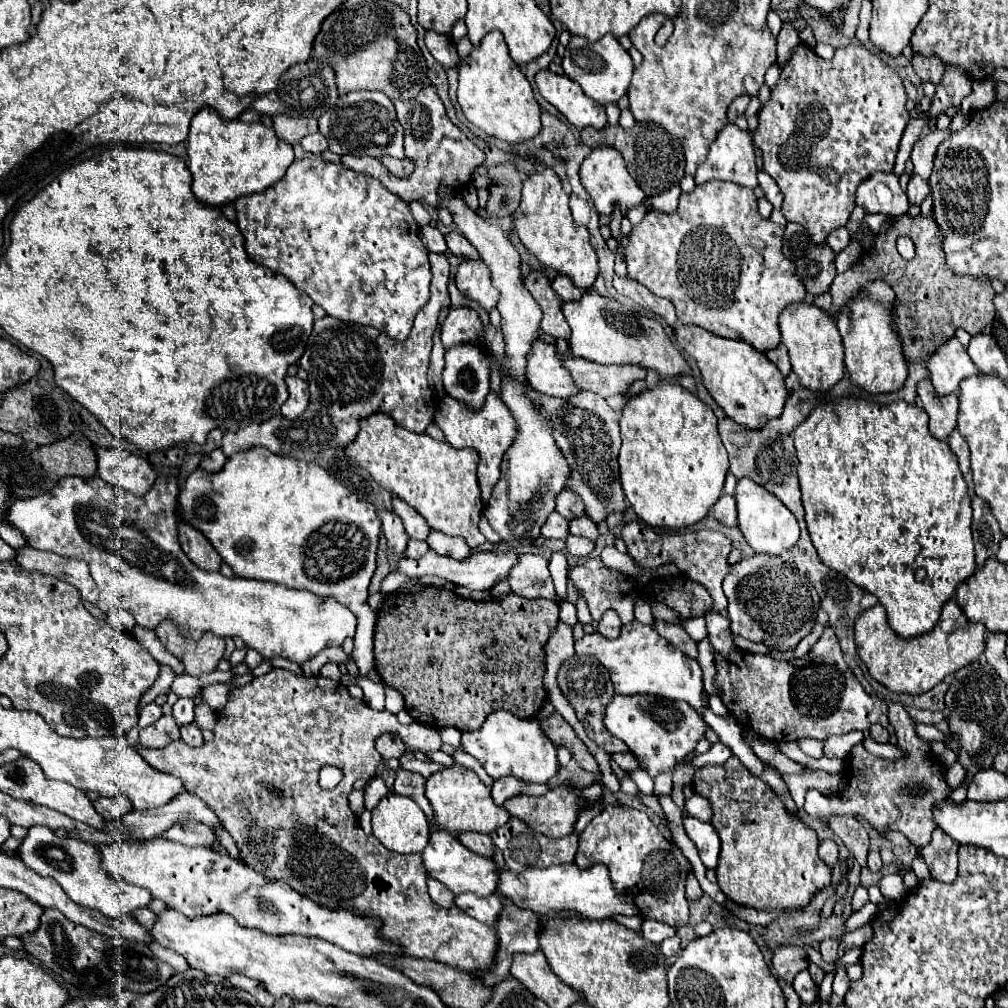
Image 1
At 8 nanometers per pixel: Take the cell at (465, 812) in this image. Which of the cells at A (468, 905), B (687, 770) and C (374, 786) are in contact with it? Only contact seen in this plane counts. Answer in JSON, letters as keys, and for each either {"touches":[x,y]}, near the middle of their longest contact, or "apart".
{"A":"apart","B":"apart","C":"apart"}

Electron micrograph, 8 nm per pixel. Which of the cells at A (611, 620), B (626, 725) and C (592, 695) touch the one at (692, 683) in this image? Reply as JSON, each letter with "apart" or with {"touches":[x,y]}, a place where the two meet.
{"A":{"touches":[608,637]},"B":{"touches":[663,697]},"C":{"touches":[602,666]}}

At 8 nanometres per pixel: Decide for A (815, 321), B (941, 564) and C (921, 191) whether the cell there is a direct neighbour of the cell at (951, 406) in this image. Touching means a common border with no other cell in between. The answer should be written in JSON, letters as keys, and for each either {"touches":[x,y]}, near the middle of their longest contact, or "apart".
{"A":"apart","B":{"touches":[928,427]},"C":"apart"}

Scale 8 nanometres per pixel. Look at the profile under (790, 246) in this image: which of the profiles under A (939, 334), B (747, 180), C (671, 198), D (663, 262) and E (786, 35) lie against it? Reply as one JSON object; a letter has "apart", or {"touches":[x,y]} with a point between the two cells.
{"A":{"touches":[832,282]},"B":"apart","C":"apart","D":{"touches":[793,263]},"E":"apart"}

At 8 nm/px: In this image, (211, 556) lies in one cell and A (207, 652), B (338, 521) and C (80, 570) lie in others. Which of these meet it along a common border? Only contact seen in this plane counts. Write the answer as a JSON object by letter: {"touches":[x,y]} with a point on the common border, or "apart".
{"A":"apart","B":{"touches":[205,537]},"C":"apart"}

